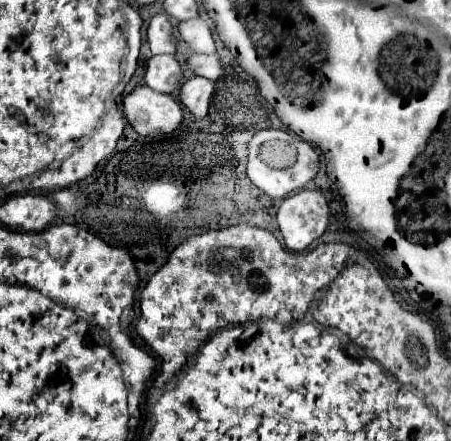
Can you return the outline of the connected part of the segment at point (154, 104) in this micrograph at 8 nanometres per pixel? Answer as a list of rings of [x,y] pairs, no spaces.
[[[138,86],[124,98],[124,114],[142,136],[172,134],[184,122],[180,102],[170,94],[160,94],[148,86]]]

